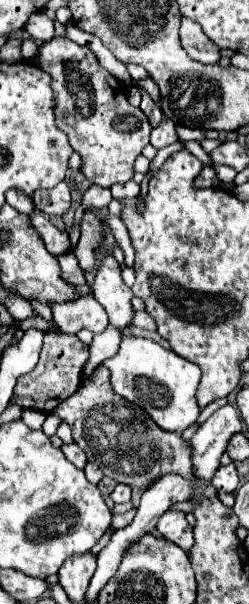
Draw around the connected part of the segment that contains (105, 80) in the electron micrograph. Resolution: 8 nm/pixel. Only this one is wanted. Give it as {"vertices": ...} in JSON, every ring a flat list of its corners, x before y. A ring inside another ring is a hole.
{"vertices":[[66,37,46,41,34,63,52,75,56,123,68,135,72,149,82,157,82,175,100,187,130,181,134,175,134,159,148,145,152,127,142,109,128,103,126,87,98,63,88,47,80,47]]}

